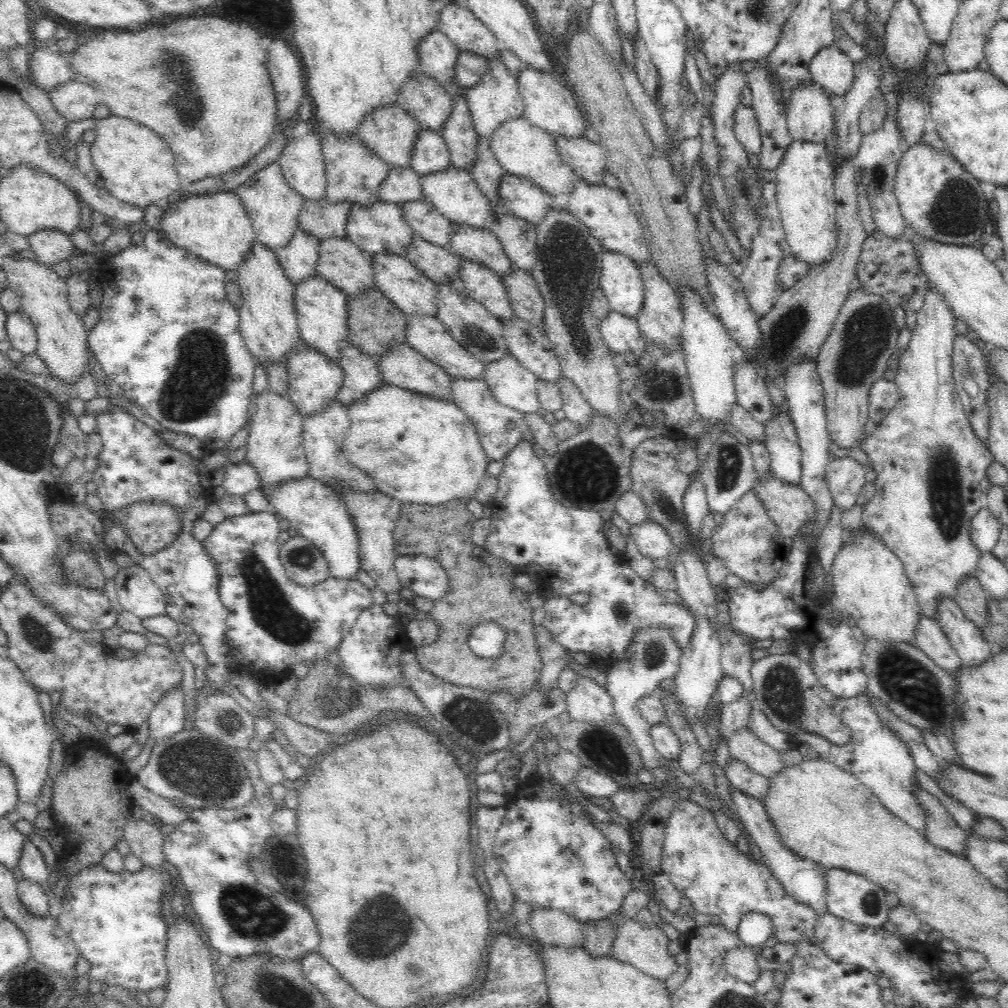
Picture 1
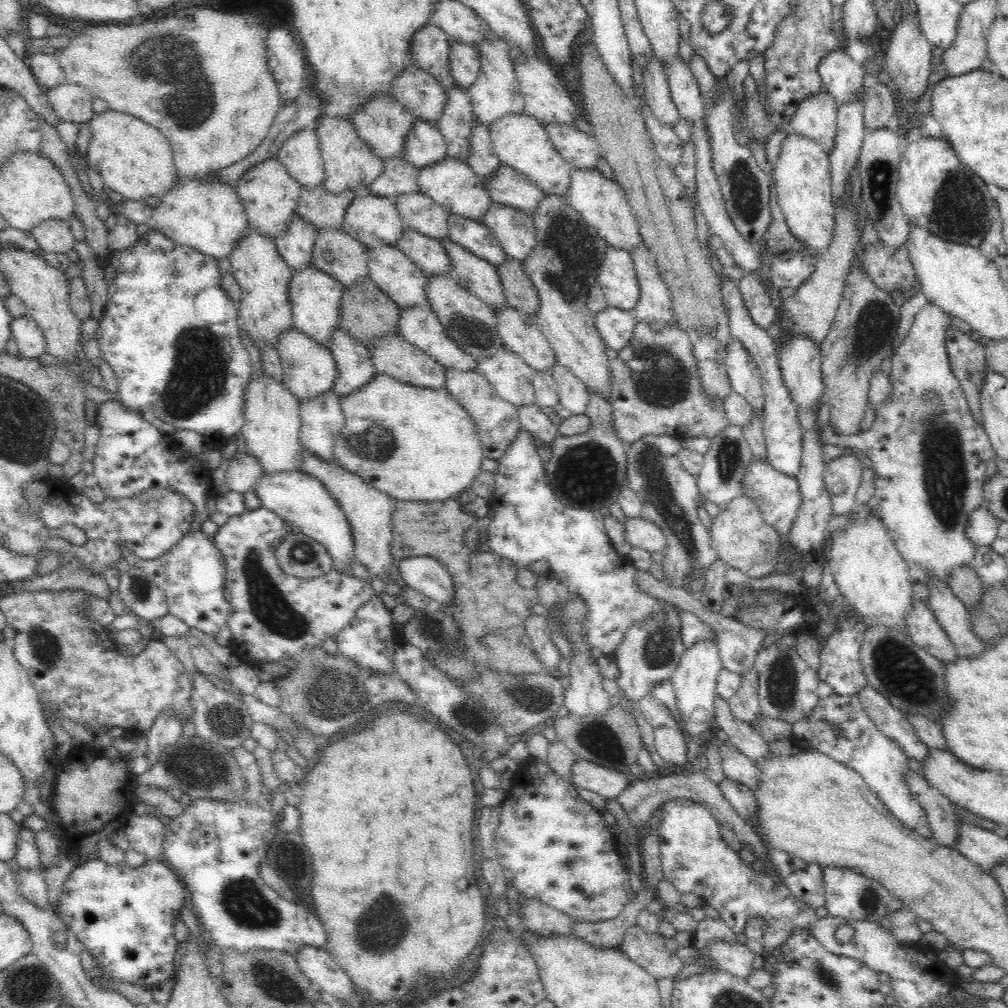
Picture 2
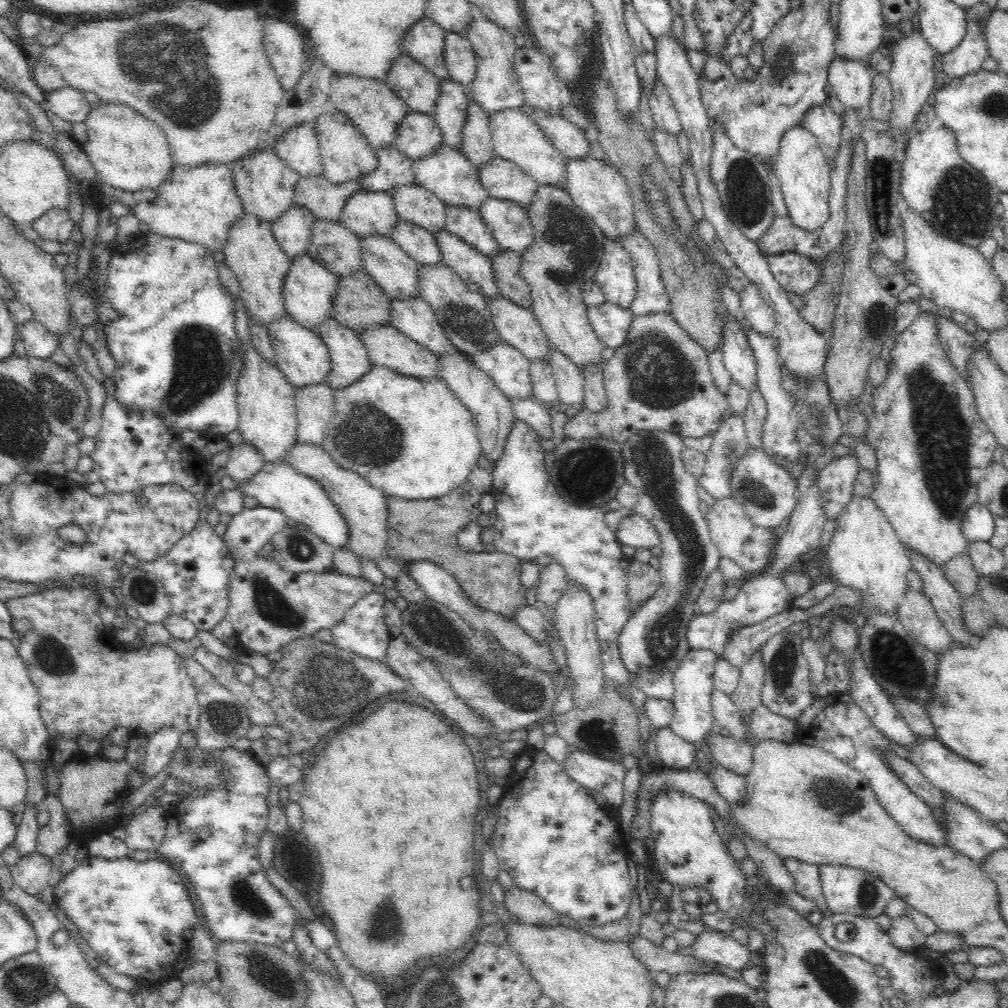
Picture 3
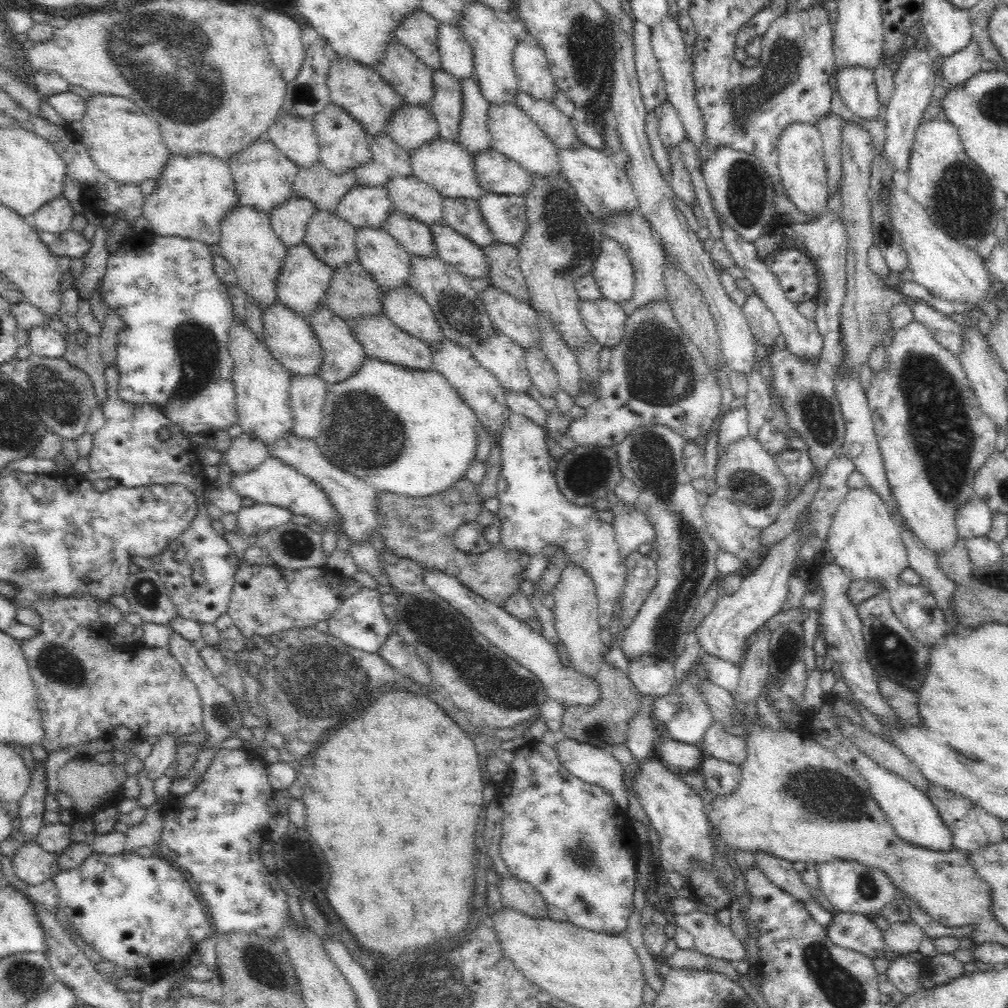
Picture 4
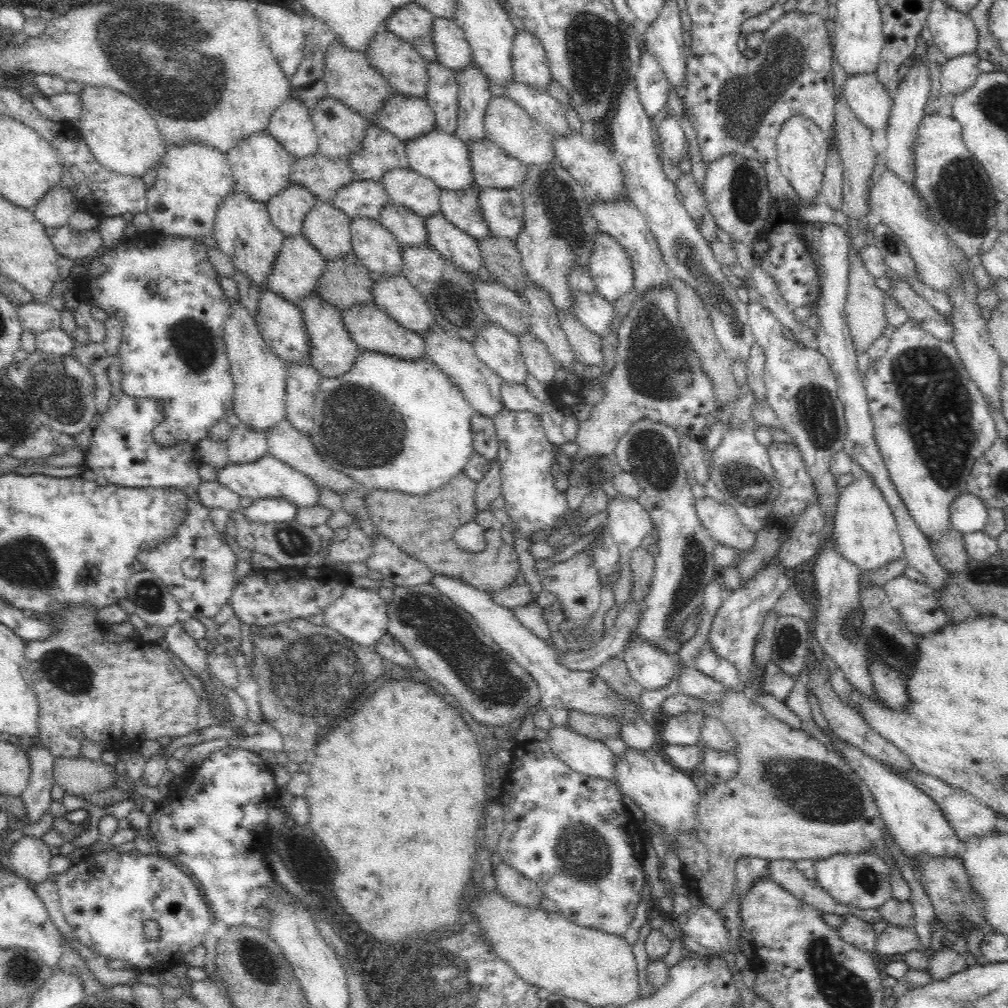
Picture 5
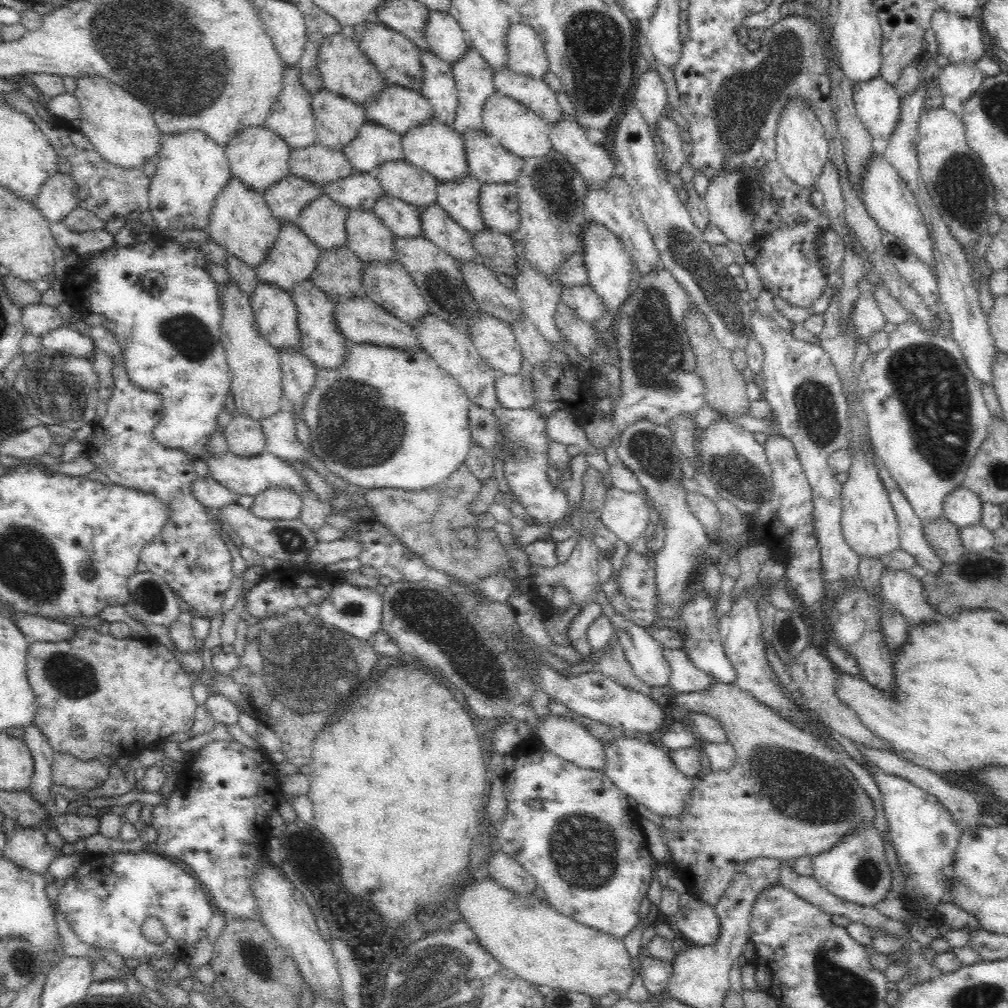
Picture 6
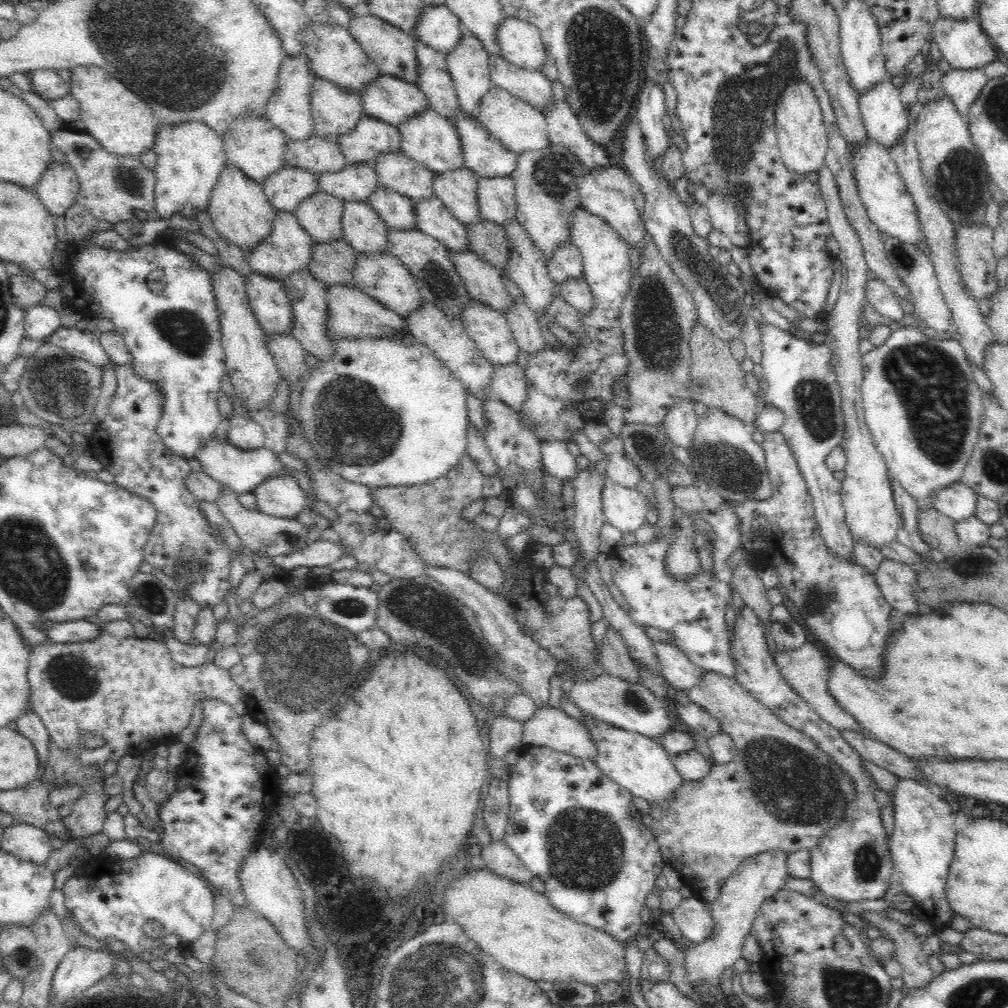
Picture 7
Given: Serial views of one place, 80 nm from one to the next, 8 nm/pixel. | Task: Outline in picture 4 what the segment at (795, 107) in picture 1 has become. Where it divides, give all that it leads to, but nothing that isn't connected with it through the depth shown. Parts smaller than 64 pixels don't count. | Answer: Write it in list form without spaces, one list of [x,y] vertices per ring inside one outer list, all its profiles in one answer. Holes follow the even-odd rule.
[[[832,112],[820,116],[812,125],[820,131],[825,153],[829,196],[834,194],[836,184],[842,179],[841,119]]]

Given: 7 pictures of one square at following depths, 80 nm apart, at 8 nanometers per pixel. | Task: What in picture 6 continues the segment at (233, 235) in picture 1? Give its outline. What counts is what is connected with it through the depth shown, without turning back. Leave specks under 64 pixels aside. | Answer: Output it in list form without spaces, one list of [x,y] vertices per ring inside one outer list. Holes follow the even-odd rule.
[[[186,131],[162,136],[162,144],[156,157],[158,166],[148,192],[148,210],[152,214],[154,227],[160,232],[167,228],[206,231],[216,197],[224,190],[226,183],[233,178],[225,148],[218,146],[202,131]]]

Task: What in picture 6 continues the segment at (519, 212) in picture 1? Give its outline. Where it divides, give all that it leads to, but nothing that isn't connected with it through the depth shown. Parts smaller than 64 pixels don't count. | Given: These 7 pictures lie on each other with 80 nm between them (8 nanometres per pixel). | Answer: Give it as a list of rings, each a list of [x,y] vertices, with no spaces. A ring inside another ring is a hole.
[[[482,131],[463,134],[468,173],[481,183],[516,183],[525,160],[508,152],[496,137]]]

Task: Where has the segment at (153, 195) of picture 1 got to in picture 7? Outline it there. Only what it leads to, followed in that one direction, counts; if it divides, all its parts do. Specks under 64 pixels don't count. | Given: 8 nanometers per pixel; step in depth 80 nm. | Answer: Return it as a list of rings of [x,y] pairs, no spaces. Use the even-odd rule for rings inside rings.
[[[76,68],[71,83],[69,94],[78,102],[84,132],[94,137],[108,153],[140,158],[144,151],[153,150],[158,130],[153,111],[124,83],[100,68]]]

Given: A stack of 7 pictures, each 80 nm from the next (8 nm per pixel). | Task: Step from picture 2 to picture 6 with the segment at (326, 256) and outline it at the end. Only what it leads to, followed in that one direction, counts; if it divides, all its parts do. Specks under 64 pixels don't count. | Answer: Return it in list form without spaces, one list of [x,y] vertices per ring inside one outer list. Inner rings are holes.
[[[323,194],[300,213],[297,225],[322,251],[332,251],[347,244],[347,210]]]

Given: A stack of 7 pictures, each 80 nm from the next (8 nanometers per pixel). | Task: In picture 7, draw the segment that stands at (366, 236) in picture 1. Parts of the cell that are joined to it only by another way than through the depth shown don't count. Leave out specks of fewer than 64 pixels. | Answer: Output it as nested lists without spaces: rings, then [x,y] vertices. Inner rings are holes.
[[[373,164],[346,166],[344,172],[332,172],[318,177],[320,191],[346,201],[368,201],[376,190],[377,175]]]

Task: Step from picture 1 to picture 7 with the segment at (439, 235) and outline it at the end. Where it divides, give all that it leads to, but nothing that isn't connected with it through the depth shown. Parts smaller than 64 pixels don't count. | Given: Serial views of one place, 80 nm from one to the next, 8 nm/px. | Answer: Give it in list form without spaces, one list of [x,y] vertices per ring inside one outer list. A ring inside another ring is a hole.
[[[402,151],[382,153],[374,164],[377,184],[417,203],[434,195],[435,174],[422,164],[406,157]]]

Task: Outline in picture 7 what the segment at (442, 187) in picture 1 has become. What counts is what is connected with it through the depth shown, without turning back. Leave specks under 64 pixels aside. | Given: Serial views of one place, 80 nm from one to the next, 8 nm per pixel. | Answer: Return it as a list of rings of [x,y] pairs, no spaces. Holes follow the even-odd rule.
[[[428,108],[399,124],[397,129],[400,133],[402,153],[428,168],[428,171],[434,174],[446,174],[464,168],[462,143],[457,128],[454,122],[448,121],[440,113]]]

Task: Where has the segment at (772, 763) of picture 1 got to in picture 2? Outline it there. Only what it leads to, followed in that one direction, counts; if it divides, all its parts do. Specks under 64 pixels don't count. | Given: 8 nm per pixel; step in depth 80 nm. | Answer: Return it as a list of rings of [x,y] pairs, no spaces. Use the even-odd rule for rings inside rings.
[[[718,694],[715,696],[715,709],[714,729],[724,730],[729,736],[730,743],[754,761],[758,768],[762,759],[774,755],[768,746],[768,739],[758,734],[752,728],[752,723],[736,721],[727,701]]]

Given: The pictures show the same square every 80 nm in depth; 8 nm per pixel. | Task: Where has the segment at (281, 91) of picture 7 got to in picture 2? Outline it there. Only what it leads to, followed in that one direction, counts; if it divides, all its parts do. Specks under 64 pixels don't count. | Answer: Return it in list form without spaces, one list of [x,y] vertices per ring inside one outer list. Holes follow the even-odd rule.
[[[314,127],[304,128],[287,138],[280,147],[277,160],[286,168],[288,175],[300,183],[301,189],[320,187],[325,182],[323,158]]]

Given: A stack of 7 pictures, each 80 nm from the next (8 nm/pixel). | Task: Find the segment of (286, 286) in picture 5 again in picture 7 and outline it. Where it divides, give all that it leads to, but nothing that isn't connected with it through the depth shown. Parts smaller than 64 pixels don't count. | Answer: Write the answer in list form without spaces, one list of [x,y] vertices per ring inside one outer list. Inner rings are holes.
[[[277,212],[272,232],[257,244],[245,259],[254,273],[282,281],[298,271],[308,271],[313,253],[313,242],[308,233],[300,226],[295,213]]]

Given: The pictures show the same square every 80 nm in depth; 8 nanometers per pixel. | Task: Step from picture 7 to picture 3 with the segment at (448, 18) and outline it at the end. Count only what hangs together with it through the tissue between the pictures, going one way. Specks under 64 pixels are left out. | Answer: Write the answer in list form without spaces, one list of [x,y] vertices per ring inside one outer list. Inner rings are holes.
[[[447,32],[444,36],[444,59],[451,79],[469,85],[476,76],[476,53],[467,34]]]

